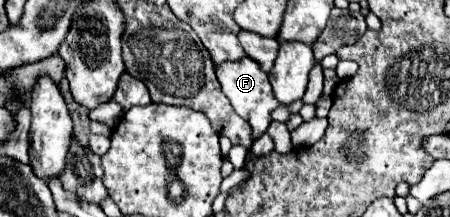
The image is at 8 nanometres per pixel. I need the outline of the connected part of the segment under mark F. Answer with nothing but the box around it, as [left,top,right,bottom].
[216,56,280,138]

